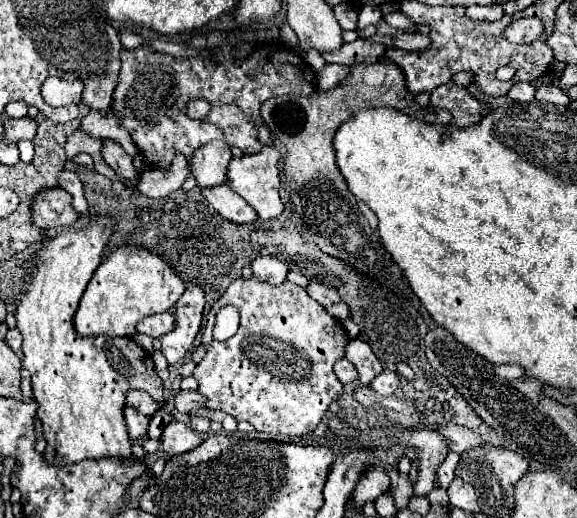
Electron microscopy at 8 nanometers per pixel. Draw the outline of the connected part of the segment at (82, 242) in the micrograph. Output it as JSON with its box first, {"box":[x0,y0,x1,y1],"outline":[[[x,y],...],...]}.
{"box":[16,218,164,466],"outline":[[[98,218],[86,230],[62,232],[48,242],[36,256],[36,266],[24,280],[22,298],[18,302],[16,320],[18,330],[24,336],[22,342],[22,366],[30,372],[32,392],[38,402],[38,418],[42,420],[42,434],[46,440],[44,460],[52,466],[66,466],[80,460],[96,460],[108,456],[120,456],[126,464],[136,462],[132,456],[132,440],[126,432],[124,422],[124,398],[128,390],[144,390],[156,402],[164,402],[164,386],[154,370],[150,354],[140,348],[132,338],[80,338],[72,326],[72,316],[78,308],[80,296],[84,294],[90,278],[102,262],[102,250],[110,238],[112,222],[108,218]]]}

